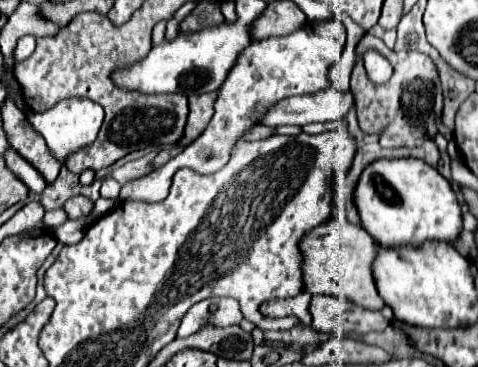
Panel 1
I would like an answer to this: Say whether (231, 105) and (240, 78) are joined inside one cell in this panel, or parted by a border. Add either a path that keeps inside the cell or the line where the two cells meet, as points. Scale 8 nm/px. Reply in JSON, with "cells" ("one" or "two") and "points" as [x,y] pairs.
{"cells":"one","points":[[228,99]]}

